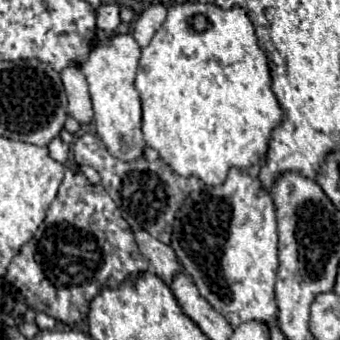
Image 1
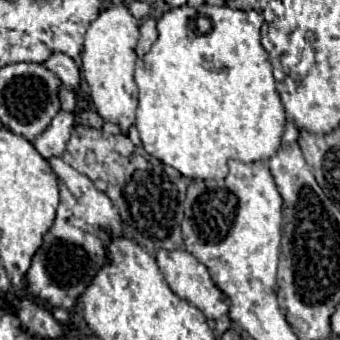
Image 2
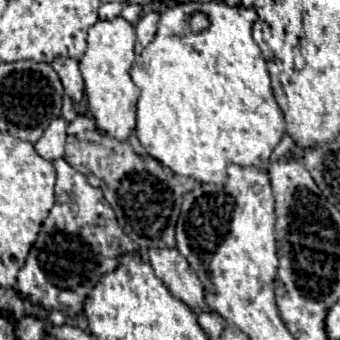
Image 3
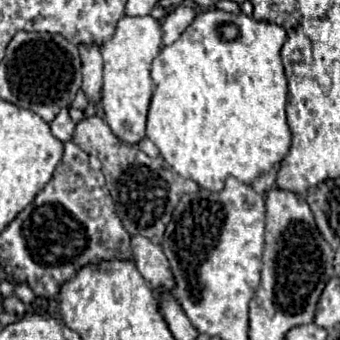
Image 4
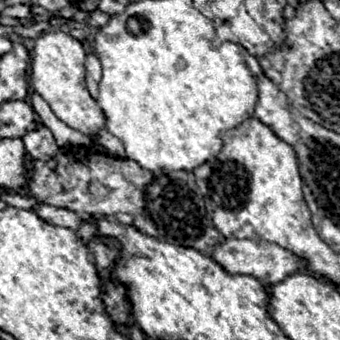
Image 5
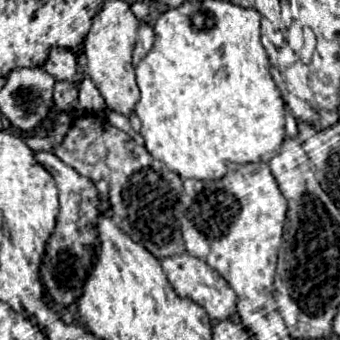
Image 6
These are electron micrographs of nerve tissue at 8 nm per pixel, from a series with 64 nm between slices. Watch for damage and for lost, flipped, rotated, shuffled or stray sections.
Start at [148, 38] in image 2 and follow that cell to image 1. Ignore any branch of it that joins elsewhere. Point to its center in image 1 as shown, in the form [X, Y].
[153, 18]

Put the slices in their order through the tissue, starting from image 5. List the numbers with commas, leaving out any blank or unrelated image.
5, 6, 2, 3, 4, 1

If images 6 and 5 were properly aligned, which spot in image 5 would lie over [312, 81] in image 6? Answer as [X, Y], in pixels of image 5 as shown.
[261, 25]

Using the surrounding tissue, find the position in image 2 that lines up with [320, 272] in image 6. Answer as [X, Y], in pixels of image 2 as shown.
[323, 269]

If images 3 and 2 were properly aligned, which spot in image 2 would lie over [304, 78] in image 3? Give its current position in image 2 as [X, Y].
[307, 76]

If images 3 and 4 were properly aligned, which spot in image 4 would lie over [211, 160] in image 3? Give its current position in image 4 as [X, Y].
[212, 166]

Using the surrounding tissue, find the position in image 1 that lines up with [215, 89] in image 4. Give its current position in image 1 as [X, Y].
[199, 81]

